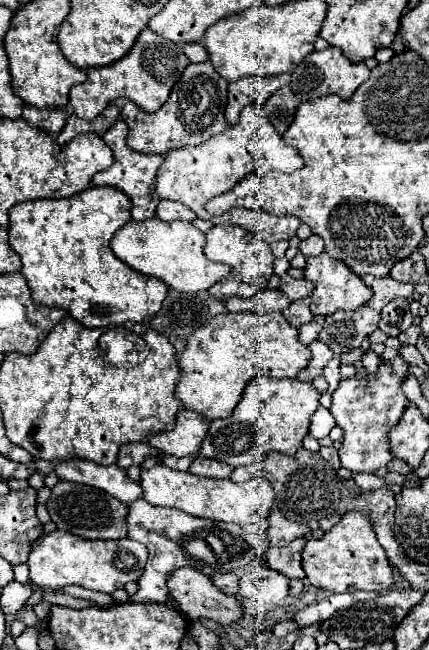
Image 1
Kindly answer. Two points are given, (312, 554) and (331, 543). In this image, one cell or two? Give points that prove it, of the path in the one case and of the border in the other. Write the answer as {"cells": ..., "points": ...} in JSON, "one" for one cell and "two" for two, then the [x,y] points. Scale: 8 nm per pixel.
{"cells":"one","points":[[320,547]]}

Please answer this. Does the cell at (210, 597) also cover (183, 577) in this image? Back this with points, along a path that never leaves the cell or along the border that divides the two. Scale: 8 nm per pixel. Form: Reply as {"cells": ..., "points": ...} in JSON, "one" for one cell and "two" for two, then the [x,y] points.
{"cells":"one","points":[[198,580]]}

